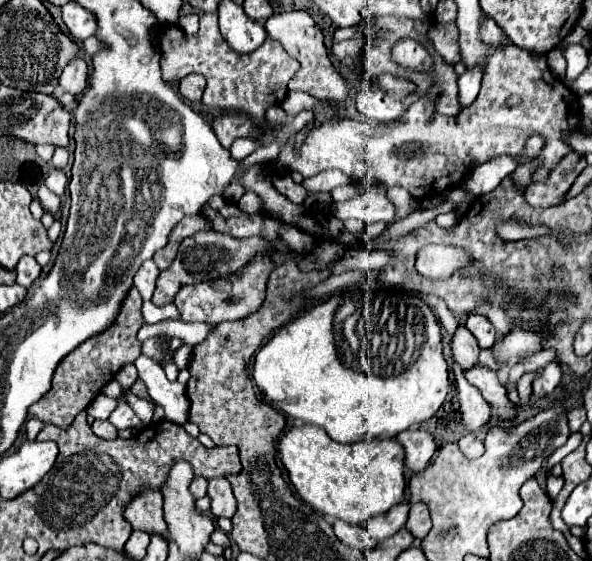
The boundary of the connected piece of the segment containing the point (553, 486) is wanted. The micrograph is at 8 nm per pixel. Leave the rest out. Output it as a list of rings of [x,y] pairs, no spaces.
[[[548,474],[548,486],[546,486],[546,490],[548,490],[548,496],[550,496],[552,500],[558,496],[558,492],[562,490],[562,486],[564,486],[564,478],[562,478],[562,476]]]

